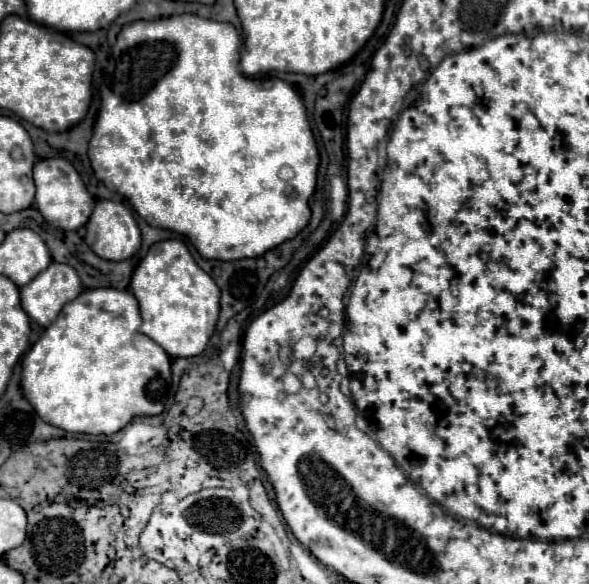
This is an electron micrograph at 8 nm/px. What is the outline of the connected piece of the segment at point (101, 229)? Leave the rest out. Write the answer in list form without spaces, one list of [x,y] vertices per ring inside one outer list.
[[[98,200],[86,224],[86,244],[104,260],[128,260],[140,250],[140,230],[122,202]]]

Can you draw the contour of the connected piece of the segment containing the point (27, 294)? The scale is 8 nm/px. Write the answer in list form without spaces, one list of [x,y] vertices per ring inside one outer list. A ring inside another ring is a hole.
[[[52,262],[42,274],[20,288],[22,308],[40,326],[54,322],[62,306],[82,292],[76,270],[68,264]]]

